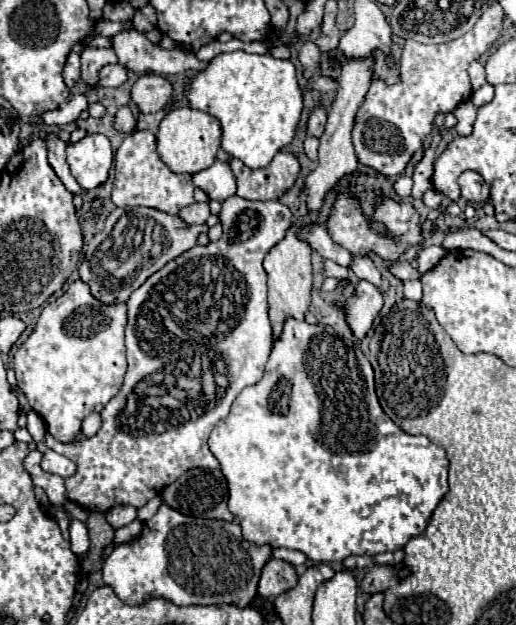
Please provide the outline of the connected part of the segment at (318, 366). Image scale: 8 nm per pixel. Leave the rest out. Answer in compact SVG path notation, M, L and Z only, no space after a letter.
M288 317L284 321L282 333L274 339L274 347L270 359L266 363L264 377L250 387L244 387L240 395L234 399L230 415L222 419L208 437L208 447L214 457L220 461L220 469L228 481L228 509L238 517L242 525L244 539L256 545L270 545L270 547L286 547L302 551L314 563L334 563L344 561L350 555L376 555L384 551L402 549L412 537L424 533L430 515L434 513L440 499L448 493L448 457L446 451L434 445L424 435L408 435L404 433L380 407L376 391L374 391L374 371L370 361L358 351L352 343L344 341L330 325L310 325L306 321L298 321Z

